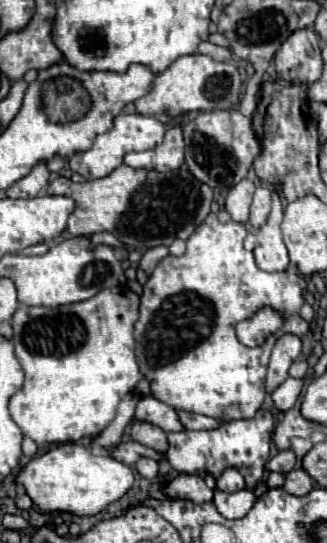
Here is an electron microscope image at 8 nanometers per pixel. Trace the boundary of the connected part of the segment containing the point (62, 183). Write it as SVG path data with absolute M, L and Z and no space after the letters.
M121 164L109 176L83 184L75 184L69 178L57 176L49 184L47 192L71 196L75 200L77 208L67 222L67 230L73 236L111 232L133 248L153 248L161 244L171 246L175 238L189 238L195 228L207 218L209 206L213 202L213 190L207 184L195 180L185 164L177 170L167 172L167 190L165 174Z

